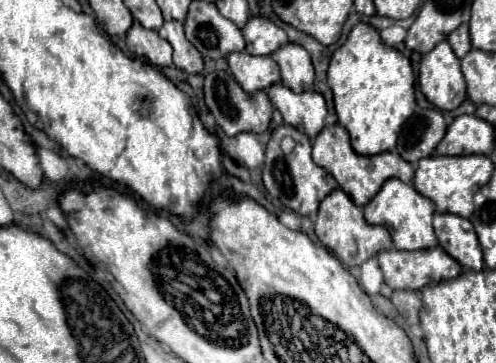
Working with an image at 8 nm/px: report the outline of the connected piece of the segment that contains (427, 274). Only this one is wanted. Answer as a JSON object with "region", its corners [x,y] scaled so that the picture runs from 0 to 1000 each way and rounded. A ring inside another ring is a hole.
{"region":[[[869,683],[869,689],[841,689],[841,694],[813,694],[813,689],[776,689],[760,700],[764,733],[772,744],[776,777],[788,799],[849,799],[869,782],[885,782],[889,771],[913,771],[921,766],[933,738],[921,716],[913,716],[893,683]]]}

